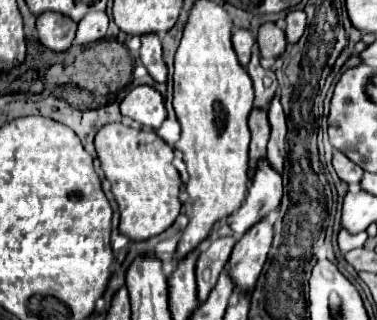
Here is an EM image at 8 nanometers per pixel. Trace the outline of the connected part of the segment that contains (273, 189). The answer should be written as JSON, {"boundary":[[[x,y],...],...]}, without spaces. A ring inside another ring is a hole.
{"boundary":[[[260,161],[242,207],[228,217],[234,237],[240,239],[252,225],[256,225],[256,221],[262,221],[276,211],[280,207],[282,193],[282,177],[268,165],[268,161]]]}

